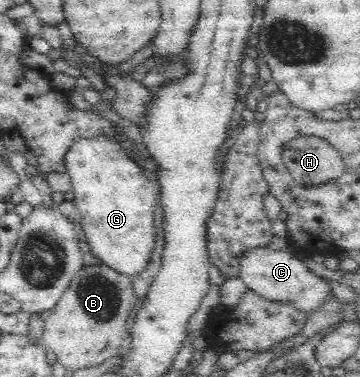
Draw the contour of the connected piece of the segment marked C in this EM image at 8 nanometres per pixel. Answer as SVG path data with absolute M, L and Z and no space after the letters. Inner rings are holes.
M266 246L243 249L239 257L239 277L249 289L269 299L290 299L299 309L309 312L317 308L331 294L325 279L315 275L303 260L294 255L294 249L279 251Z

